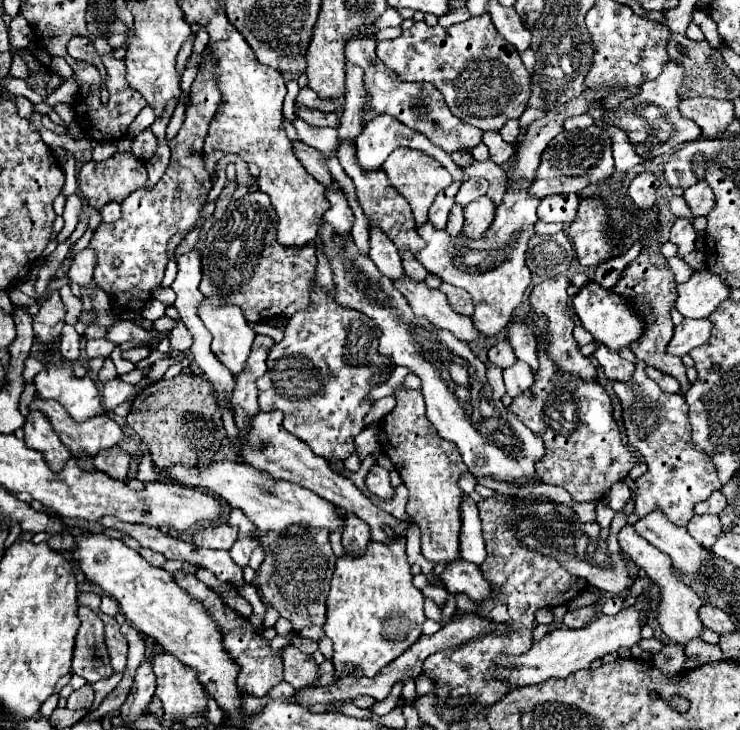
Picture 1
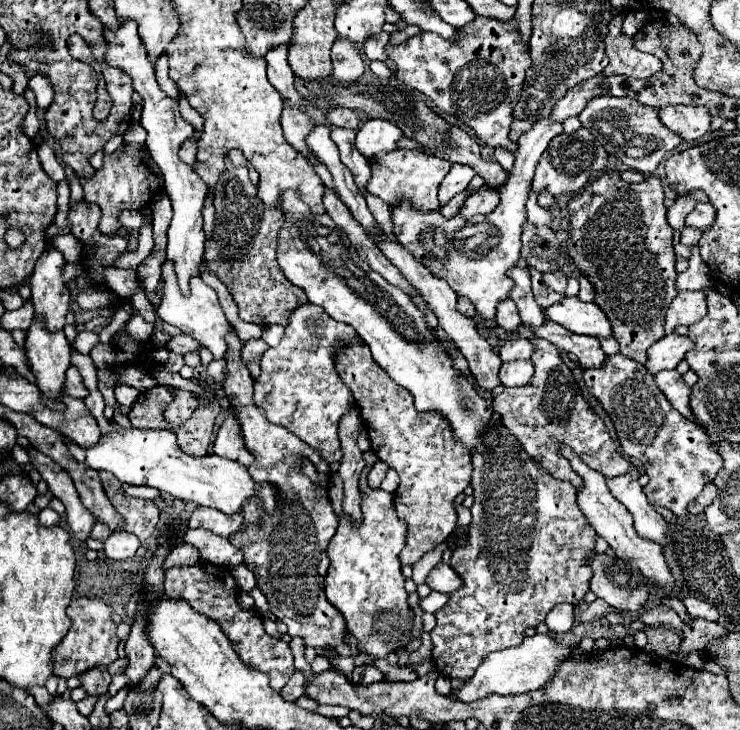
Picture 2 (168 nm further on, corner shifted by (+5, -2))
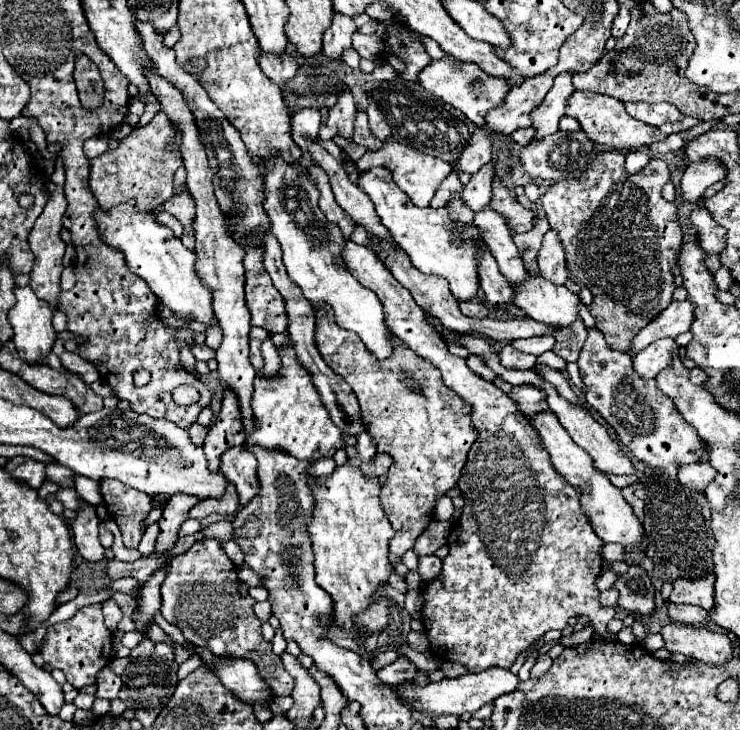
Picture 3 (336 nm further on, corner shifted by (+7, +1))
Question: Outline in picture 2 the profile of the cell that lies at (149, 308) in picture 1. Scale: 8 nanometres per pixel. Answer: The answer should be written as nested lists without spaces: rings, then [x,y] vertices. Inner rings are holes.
[[[167,260],[163,264],[163,272],[161,272],[161,278],[165,280],[165,292],[163,292],[163,298],[161,298],[161,304],[157,308],[157,314],[161,320],[165,320],[167,324],[173,324],[177,328],[181,328],[185,334],[193,336],[197,342],[201,342],[205,348],[209,348],[213,352],[213,358],[215,360],[223,360],[225,354],[227,354],[227,342],[225,342],[225,336],[233,330],[231,322],[225,318],[223,310],[221,310],[221,304],[217,300],[217,292],[213,288],[209,288],[201,278],[193,278],[191,280],[191,296],[183,296],[177,288],[177,282],[175,282],[175,270],[171,268],[171,262]]]

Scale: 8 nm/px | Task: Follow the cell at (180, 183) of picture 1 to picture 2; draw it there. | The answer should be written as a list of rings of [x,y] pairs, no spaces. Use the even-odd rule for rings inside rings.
[[[191,136],[191,138],[187,138],[185,142],[183,142],[183,146],[181,146],[181,150],[179,150],[179,158],[183,158],[185,160],[185,164],[187,166],[195,166],[197,164],[197,142],[199,142],[199,138],[197,136]]]

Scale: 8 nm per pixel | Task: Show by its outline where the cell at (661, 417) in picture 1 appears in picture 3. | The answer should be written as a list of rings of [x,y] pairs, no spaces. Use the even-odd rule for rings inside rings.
[[[587,329],[587,339],[579,353],[577,365],[587,389],[587,403],[601,413],[601,417],[615,429],[621,443],[627,445],[639,461],[677,479],[681,465],[703,459],[703,441],[697,431],[693,431],[693,427],[677,415],[673,401],[659,391],[655,379],[637,379],[637,373],[631,367],[633,359],[627,353],[613,351],[601,331]]]

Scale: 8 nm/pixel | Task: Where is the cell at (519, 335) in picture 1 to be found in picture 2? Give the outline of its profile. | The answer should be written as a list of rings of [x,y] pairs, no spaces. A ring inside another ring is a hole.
[[[511,300],[501,302],[499,310],[497,310],[497,316],[495,316],[495,322],[497,322],[497,328],[501,328],[505,332],[511,332],[511,334],[517,334],[519,328],[521,328],[521,318],[517,314],[515,302],[511,302]]]

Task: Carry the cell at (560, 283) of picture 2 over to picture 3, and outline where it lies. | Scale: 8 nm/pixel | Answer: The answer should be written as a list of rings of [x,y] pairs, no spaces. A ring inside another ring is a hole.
[[[549,229],[543,237],[543,245],[537,255],[537,263],[541,273],[545,273],[545,279],[563,285],[567,281],[567,265],[565,265],[565,253],[561,239],[555,229]]]

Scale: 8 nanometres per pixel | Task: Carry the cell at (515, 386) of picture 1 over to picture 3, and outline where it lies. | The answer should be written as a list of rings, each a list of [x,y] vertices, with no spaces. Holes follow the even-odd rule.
[[[507,343],[503,349],[501,349],[501,363],[505,363],[507,367],[511,369],[533,369],[535,365],[535,355],[527,355],[519,349],[515,349],[511,343]]]

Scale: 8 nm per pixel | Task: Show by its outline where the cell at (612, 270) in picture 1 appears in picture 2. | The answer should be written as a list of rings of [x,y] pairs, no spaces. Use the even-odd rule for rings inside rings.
[[[581,274],[581,278],[579,278],[579,284],[581,284],[579,298],[581,298],[581,300],[585,300],[585,302],[595,302],[595,288],[593,288],[593,284],[589,282],[589,278]]]

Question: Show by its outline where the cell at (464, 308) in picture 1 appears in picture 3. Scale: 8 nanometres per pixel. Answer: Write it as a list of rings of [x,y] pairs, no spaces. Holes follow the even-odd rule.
[[[463,301],[463,303],[459,303],[459,307],[461,307],[461,313],[463,315],[475,317],[475,319],[483,319],[489,313],[487,307],[483,303],[477,303],[477,301]]]

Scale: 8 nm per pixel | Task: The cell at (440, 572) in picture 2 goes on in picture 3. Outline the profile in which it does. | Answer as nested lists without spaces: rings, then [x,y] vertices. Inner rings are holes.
[[[421,555],[419,557],[419,567],[417,567],[423,583],[429,583],[441,573],[441,559],[437,555]]]

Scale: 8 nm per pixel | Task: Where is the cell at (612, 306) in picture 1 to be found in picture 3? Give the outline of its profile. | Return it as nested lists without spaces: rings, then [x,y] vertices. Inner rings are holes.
[[[529,269],[525,271],[527,279],[513,291],[513,303],[521,307],[527,317],[539,323],[571,325],[579,315],[579,297],[565,285],[547,281],[541,273],[531,273]]]

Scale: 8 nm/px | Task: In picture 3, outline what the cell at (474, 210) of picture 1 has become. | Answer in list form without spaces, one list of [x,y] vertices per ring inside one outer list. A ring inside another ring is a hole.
[[[493,161],[487,163],[485,167],[481,167],[475,175],[471,175],[469,183],[463,187],[463,201],[467,207],[471,207],[473,211],[481,211],[481,207],[487,207],[491,201],[491,183],[493,183],[493,175],[495,175],[495,167]]]

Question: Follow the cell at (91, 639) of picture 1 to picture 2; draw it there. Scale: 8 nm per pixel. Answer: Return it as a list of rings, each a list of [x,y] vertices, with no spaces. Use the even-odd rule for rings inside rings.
[[[95,666],[91,670],[81,672],[79,680],[81,680],[81,686],[85,688],[87,694],[99,696],[99,694],[107,692],[107,688],[111,684],[111,674],[109,674],[107,666]]]

